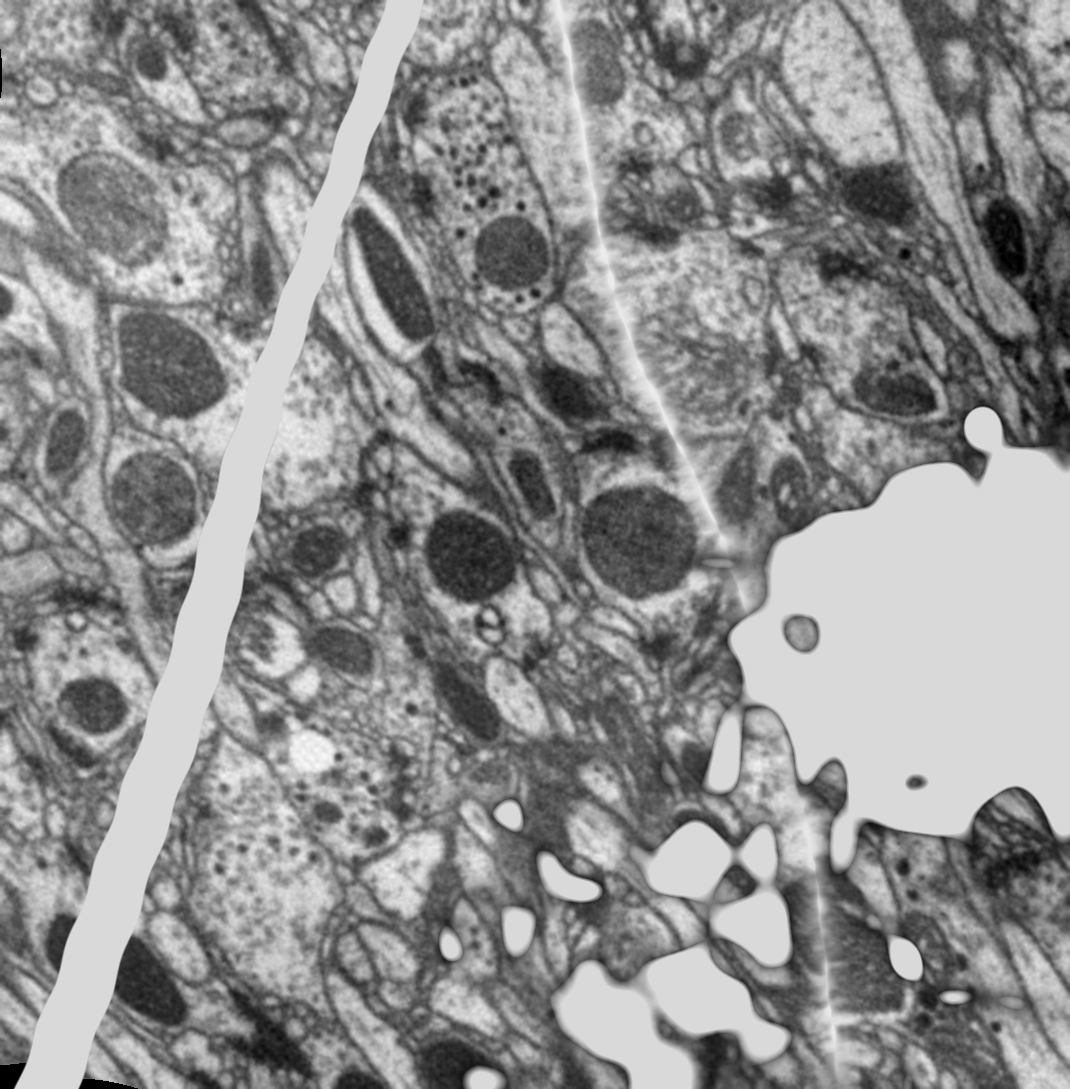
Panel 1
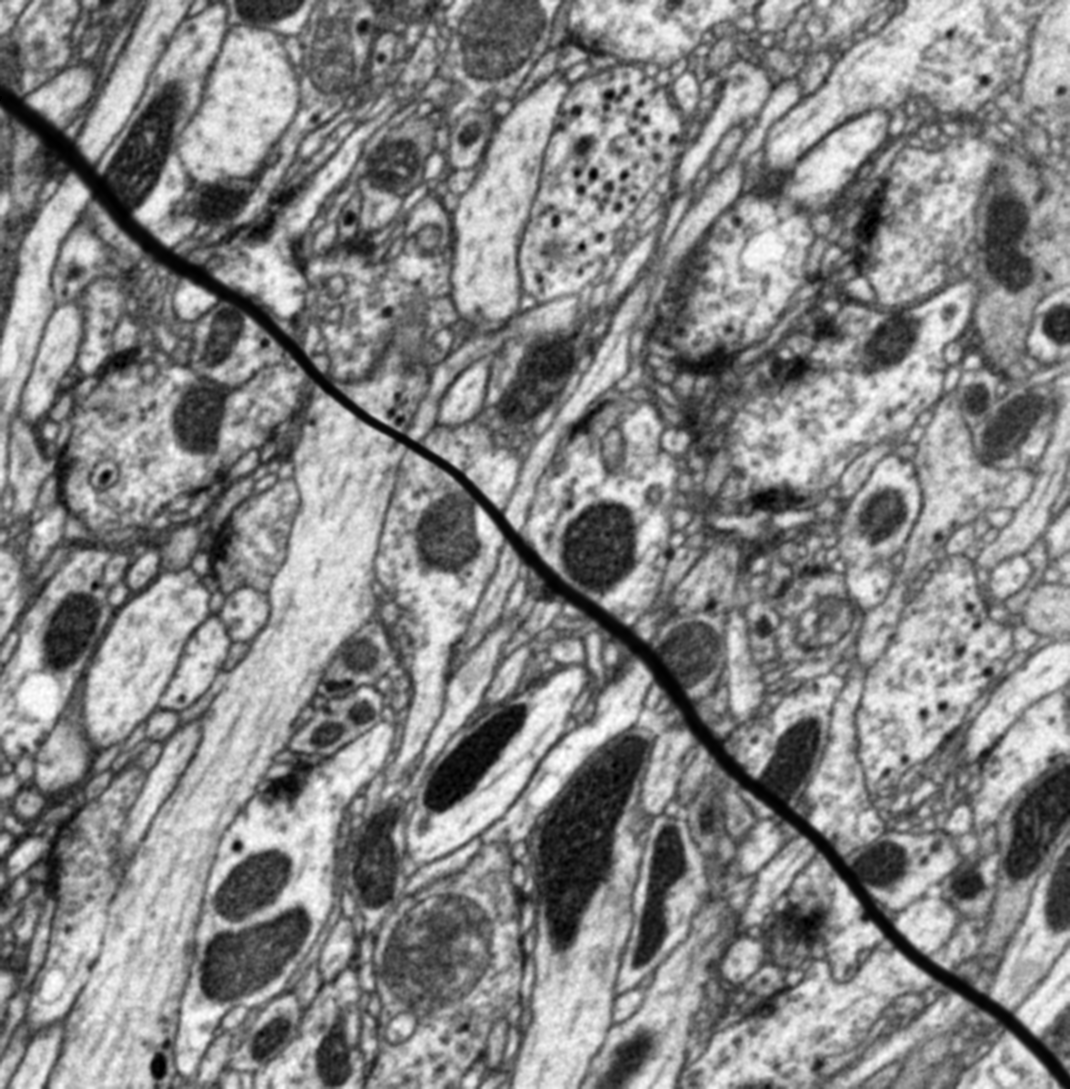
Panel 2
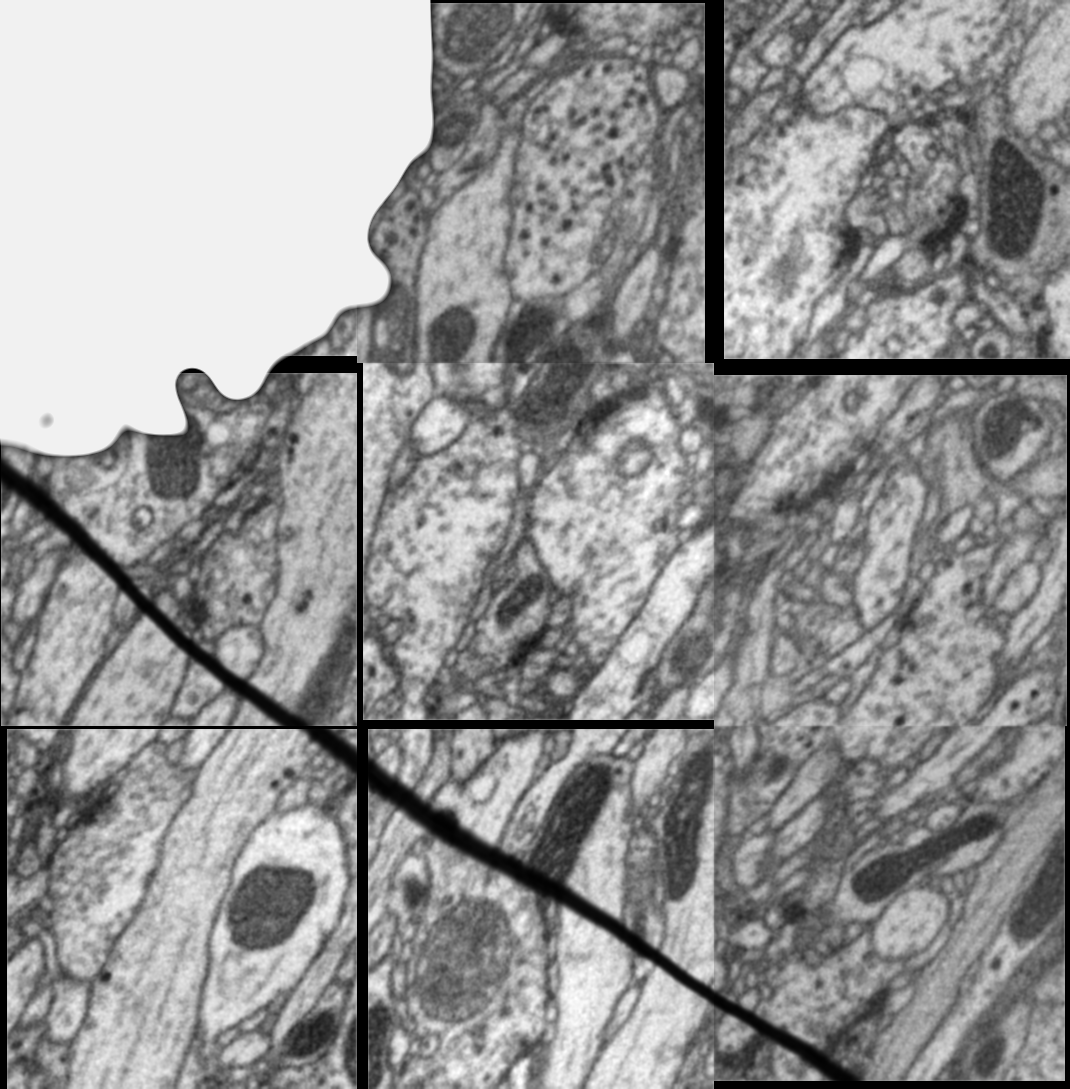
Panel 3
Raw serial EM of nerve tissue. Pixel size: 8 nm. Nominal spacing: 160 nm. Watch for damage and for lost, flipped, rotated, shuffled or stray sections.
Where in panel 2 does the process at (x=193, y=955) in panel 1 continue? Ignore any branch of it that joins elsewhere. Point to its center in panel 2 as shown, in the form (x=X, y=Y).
(x=915, y=933)

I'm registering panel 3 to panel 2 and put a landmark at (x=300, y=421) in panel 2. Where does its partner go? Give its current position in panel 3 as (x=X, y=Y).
(x=280, y=454)

